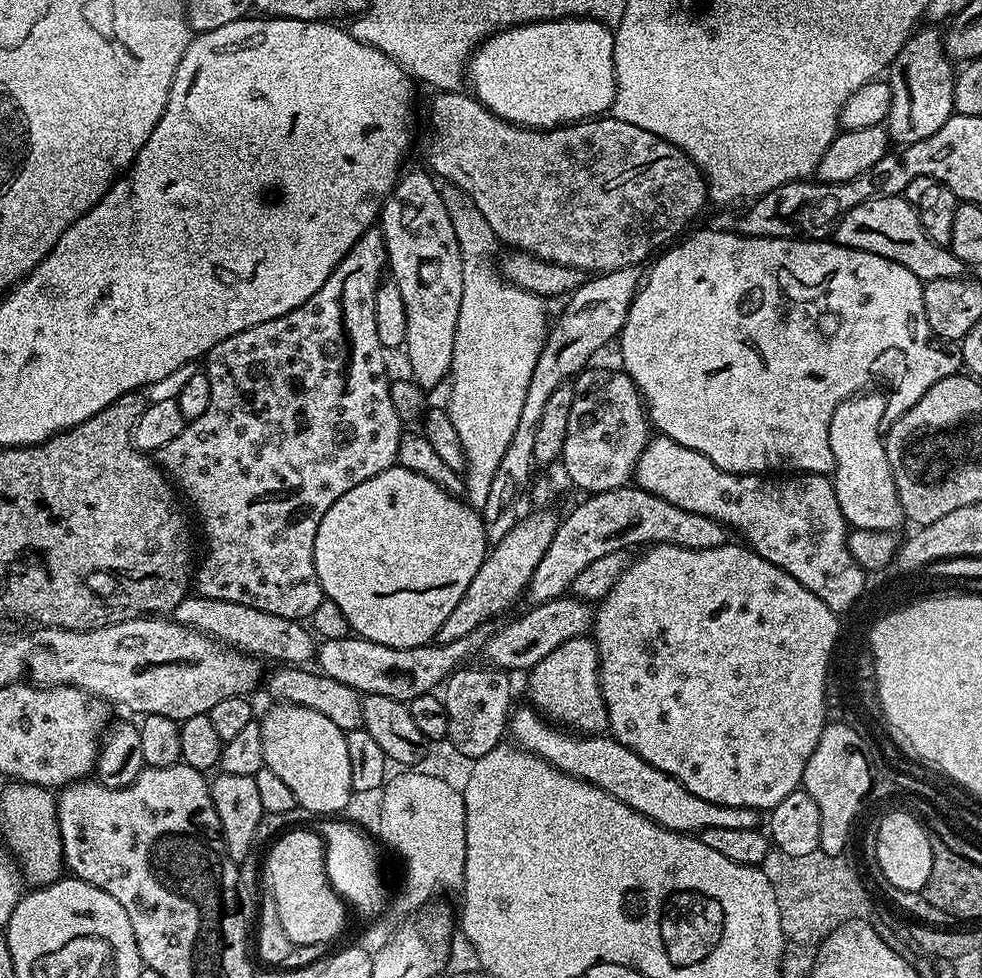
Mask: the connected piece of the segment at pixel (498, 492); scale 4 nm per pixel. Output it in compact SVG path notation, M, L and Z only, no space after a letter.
M632 265L630 267L622 267L619 268L616 271L610 271L605 273L599 273L598 275L595 275L594 277L591 277L590 281L588 279L581 283L580 287L575 290L575 292L571 293L571 296L567 299L567 306L564 310L564 314L556 321L556 319L553 321L553 324L551 325L551 328L549 329L549 334L544 342L543 350L538 356L538 363L536 366L534 366L534 373L533 377L530 378L530 385L529 389L526 390L526 399L525 399L525 405L522 406L521 411L521 417L518 418L518 425L517 429L514 430L514 439L510 442L509 449L506 450L505 457L502 458L501 462L498 464L498 468L494 472L494 479L492 483L490 484L490 494L487 495L486 502L481 505L480 513L483 518L483 526L486 530L486 536L489 545L495 545L498 542L502 540L510 532L510 530L513 529L514 525L516 524L517 520L520 517L520 504L522 502L523 496L527 495L527 492L529 491L529 488L531 487L534 475L532 476L533 470L536 470L536 463L534 460L534 443L535 443L535 435L538 434L538 424L541 422L542 413L543 413L543 407L546 406L547 399L550 398L552 394L554 394L554 391L558 388L558 386L567 383L570 379L573 379L578 373L582 372L590 363L590 358L598 351L600 351L611 339L612 341L619 335L621 329L624 328L625 320L628 317L629 314L629 308L632 305L633 298L636 297L637 292L639 291L639 287L642 283L642 270L639 265Z

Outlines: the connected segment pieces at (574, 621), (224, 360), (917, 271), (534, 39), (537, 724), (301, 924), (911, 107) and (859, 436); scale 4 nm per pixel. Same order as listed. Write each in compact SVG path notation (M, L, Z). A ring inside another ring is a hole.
M571 594L562 595L545 604L533 604L527 610L529 612L522 613L517 620L497 627L484 645L483 655L488 656L487 663L491 667L503 668L512 674L527 673L535 664L542 662L550 650L558 650L562 642L570 642L570 638L585 635L594 624L593 609Z
M378 226L368 228L366 234L362 234L362 238L348 251L346 258L342 258L334 274L326 278L322 290L318 290L314 298L302 302L298 310L290 310L290 314L282 314L282 318L250 326L250 330L234 334L208 351L202 371L210 378L210 406L206 406L206 414L202 414L202 418L187 421L182 434L166 442L158 453L161 469L182 496L184 491L185 498L196 507L200 524L204 527L204 544L208 549L204 552L204 561L201 564L199 561L194 572L194 588L199 595L211 600L254 606L254 610L266 610L266 614L278 614L282 618L299 621L311 618L319 604L326 599L314 566L314 538L318 538L318 526L322 526L326 510L330 510L330 506L334 506L334 502L338 502L346 490L354 490L358 482L366 482L366 478L374 478L374 474L382 474L382 470L393 467L400 452L402 421L398 410L394 410L390 375L384 369L386 350L382 342L378 342L378 329L374 326L374 294L385 279L387 267L388 251L382 230Z
M903 195L876 196L873 200L854 206L854 210L841 218L834 240L847 248L890 258L898 262L898 266L906 266L906 270L910 270L921 282L942 278L958 280L966 272L966 265L954 255L951 248L934 242L930 234L926 234L914 206Z
M564 16L561 20L539 20L533 24L517 24L515 28L505 28L502 32L495 32L488 39L480 43L480 47L473 51L467 65L467 75L472 80L471 91L477 100L488 111L499 116L501 120L507 120L509 124L518 124L525 128L547 130L559 128L577 123L589 118L600 118L611 109L616 97L616 71L614 70L614 32L607 24L600 20L594 20L587 16Z
M531 706L519 708L510 716L510 736L519 747L540 756L566 774L596 784L606 790L606 794L618 798L618 802L626 802L634 810L638 810L638 814L649 816L663 828L685 834L698 834L707 828L750 830L757 827L757 809L722 806L706 802L706 798L698 798L698 794L690 794L690 790L686 790L686 786L678 783L673 776L667 776L657 768L652 769L646 761L638 758L638 754L634 754L634 750L622 746L611 735L573 734L541 716Z
M296 828L285 836L280 836L272 844L268 852L268 889L274 898L274 906L278 910L278 920L282 922L282 930L286 930L286 938L290 938L293 946L301 944L331 945L330 942L344 928L350 917L350 909L330 884L326 874L324 861L325 846L320 835L309 828Z
M936 26L928 27L932 28L921 27L919 30L913 31L905 39L902 50L896 53L894 62L888 65L886 81L891 94L886 127L889 141L896 146L922 142L922 138L930 138L930 134L942 130L942 126L954 114L954 86L956 85L954 64L948 51L944 49L944 37L941 29L936 29L939 28Z
M867 396L843 400L834 410L834 418L830 422L830 450L834 450L836 463L836 497L838 506L842 506L845 520L852 528L890 532L899 529L899 524L905 523L906 517L884 449L884 400Z

